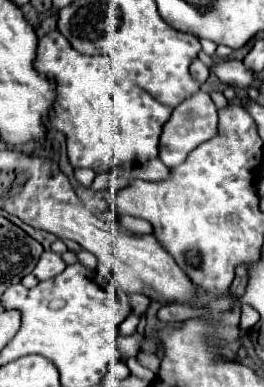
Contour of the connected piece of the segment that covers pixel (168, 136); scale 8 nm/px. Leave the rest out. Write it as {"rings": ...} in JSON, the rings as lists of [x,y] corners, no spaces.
{"rings":[[[198,91],[196,95],[184,99],[174,109],[170,121],[164,125],[164,131],[160,137],[160,159],[168,169],[174,169],[186,161],[190,151],[194,151],[200,143],[212,139],[214,135],[218,135],[218,109],[208,93]]]}

